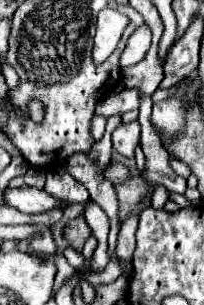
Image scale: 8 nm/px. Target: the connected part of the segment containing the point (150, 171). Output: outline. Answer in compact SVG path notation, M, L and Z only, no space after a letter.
M139 93L139 97L141 97L141 105L139 105L140 145L146 157L145 170L140 177L147 183L153 183L153 185L161 183L171 193L183 195L187 191L187 181L171 169L169 153L157 147L157 137L153 135L153 127L149 127L151 97L145 93Z

